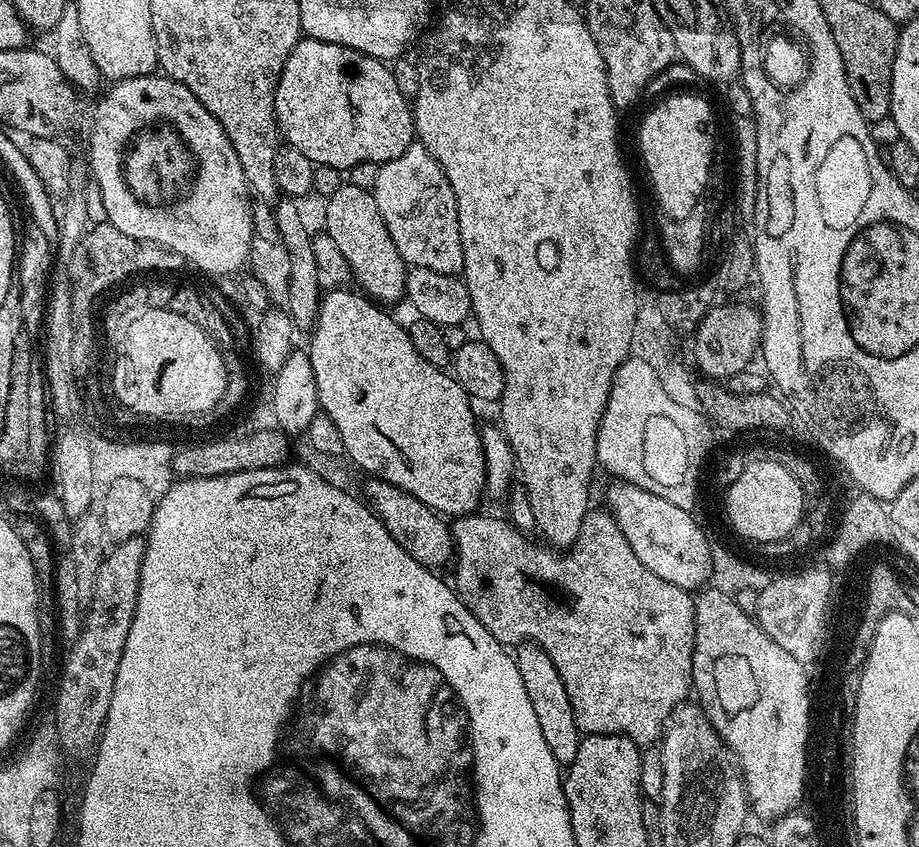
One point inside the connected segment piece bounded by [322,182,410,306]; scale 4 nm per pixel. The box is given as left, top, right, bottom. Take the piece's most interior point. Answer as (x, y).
(352, 218)

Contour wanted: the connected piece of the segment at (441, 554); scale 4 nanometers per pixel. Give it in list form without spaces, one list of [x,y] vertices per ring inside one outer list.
[[[369,479],[366,503],[375,512],[381,522],[390,530],[390,534],[403,548],[408,551],[422,566],[433,570],[440,570],[444,563],[451,561],[454,556],[452,547],[452,529],[445,517],[436,513],[433,508],[418,502],[410,494],[403,492],[385,480]]]

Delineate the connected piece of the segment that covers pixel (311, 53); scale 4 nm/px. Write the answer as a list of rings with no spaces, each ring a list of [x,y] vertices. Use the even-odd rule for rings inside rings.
[[[301,38],[297,42],[296,48],[286,58],[284,69],[280,72],[278,86],[276,87],[276,127],[286,143],[294,146],[294,150],[302,150],[302,154],[306,154],[306,158],[310,158],[313,165],[334,167],[341,170],[358,166],[358,162],[374,162],[381,165],[386,163],[387,160],[398,158],[398,154],[402,154],[413,144],[416,135],[416,127],[412,121],[412,106],[409,97],[404,96],[398,90],[393,69],[385,61],[376,60],[373,56],[367,56],[353,48],[307,38]]]

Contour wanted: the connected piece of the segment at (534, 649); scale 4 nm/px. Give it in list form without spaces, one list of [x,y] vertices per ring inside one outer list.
[[[521,642],[515,645],[514,659],[518,666],[518,675],[522,677],[522,686],[533,703],[534,714],[537,715],[538,726],[541,727],[547,748],[554,754],[558,764],[571,764],[580,745],[580,731],[574,722],[573,708],[570,706],[570,698],[567,697],[562,678],[558,670],[554,670],[554,662],[550,662],[550,654],[546,654],[540,644]]]

